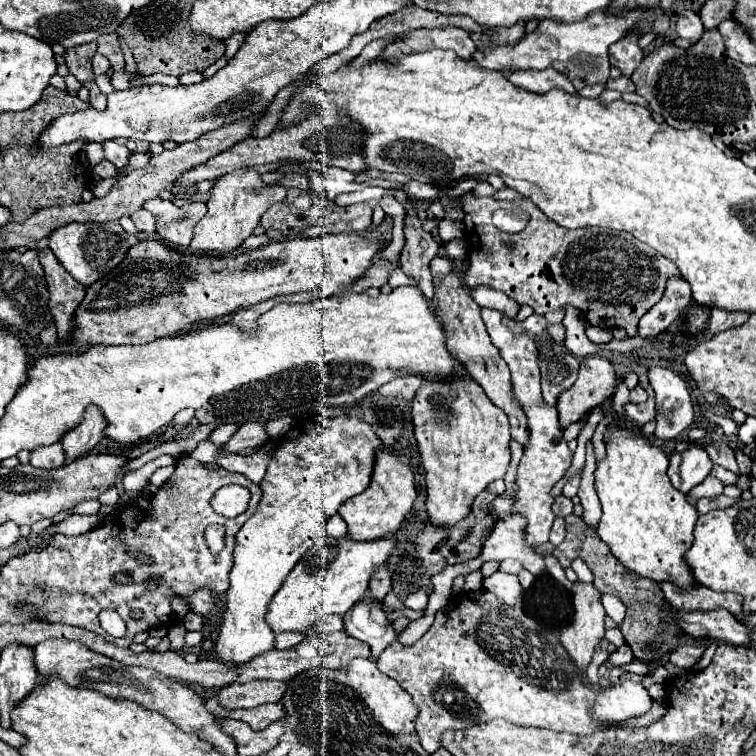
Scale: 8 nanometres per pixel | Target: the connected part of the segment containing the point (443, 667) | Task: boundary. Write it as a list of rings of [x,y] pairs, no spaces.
[[[468,591],[468,593],[462,593],[462,595],[456,595],[450,599],[448,605],[444,605],[438,613],[436,613],[436,619],[432,623],[432,627],[412,645],[412,647],[402,647],[398,641],[394,641],[378,659],[378,669],[388,675],[390,679],[398,681],[398,685],[412,697],[412,701],[418,705],[418,717],[416,717],[416,733],[420,737],[420,743],[422,747],[432,755],[438,747],[440,747],[440,733],[446,731],[446,729],[464,729],[464,727],[470,727],[470,725],[478,725],[478,723],[486,723],[490,719],[496,719],[496,717],[502,717],[514,725],[520,725],[520,727],[546,727],[546,729],[554,729],[554,731],[568,731],[568,733],[574,733],[574,735],[590,735],[594,731],[600,731],[602,727],[610,727],[610,725],[602,725],[602,723],[594,723],[590,719],[590,707],[594,705],[594,699],[596,699],[596,693],[584,685],[584,679],[582,679],[582,671],[572,663],[570,655],[566,653],[566,649],[562,647],[560,643],[560,637],[558,637],[558,631],[554,629],[548,629],[548,627],[542,627],[534,617],[530,617],[524,609],[524,603],[522,599],[516,601],[514,605],[506,605],[502,599],[498,599],[494,593],[490,591]]]

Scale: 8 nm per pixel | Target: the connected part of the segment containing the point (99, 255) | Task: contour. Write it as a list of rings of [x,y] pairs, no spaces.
[[[70,223],[70,227],[60,227],[58,231],[50,233],[50,249],[54,251],[56,259],[84,287],[90,287],[94,281],[118,267],[130,247],[132,241],[120,223]]]

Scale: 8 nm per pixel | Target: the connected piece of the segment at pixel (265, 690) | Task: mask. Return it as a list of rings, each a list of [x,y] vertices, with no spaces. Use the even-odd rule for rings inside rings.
[[[258,679],[248,683],[232,683],[218,693],[218,701],[226,709],[252,709],[264,703],[278,703],[286,691],[284,681]]]

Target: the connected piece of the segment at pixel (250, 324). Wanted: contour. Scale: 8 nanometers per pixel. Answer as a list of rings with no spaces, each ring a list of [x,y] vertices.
[[[274,297],[274,299],[270,299],[270,301],[262,301],[262,303],[258,303],[258,305],[250,305],[250,307],[246,307],[246,309],[236,311],[232,321],[238,323],[238,327],[242,327],[242,331],[254,331],[254,323],[256,323],[258,315],[266,313],[268,309],[272,309],[272,307],[278,305],[278,303],[282,303],[282,297]]]

